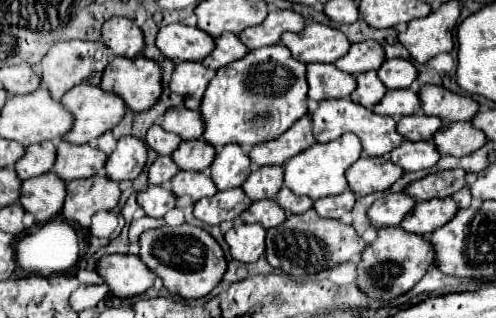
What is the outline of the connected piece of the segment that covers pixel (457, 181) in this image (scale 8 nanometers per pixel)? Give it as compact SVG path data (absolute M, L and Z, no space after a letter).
M451 169L451 171L437 171L419 181L413 181L405 191L413 195L417 201L435 199L435 197L449 197L465 187L465 169Z

